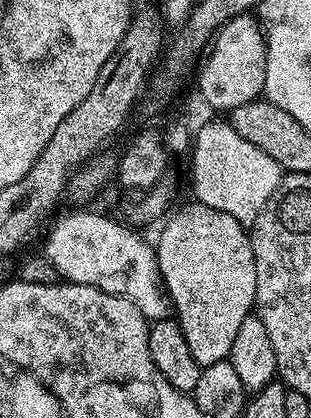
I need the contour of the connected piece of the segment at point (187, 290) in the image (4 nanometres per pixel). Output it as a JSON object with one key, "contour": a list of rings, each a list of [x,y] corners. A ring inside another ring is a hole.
{"contour":[[[197,202],[180,209],[164,226],[158,244],[154,246],[163,289],[174,306],[187,348],[202,368],[227,359],[230,348],[242,321],[248,318],[255,307],[257,292],[257,269],[251,235],[247,227],[228,213],[218,212]]]}

